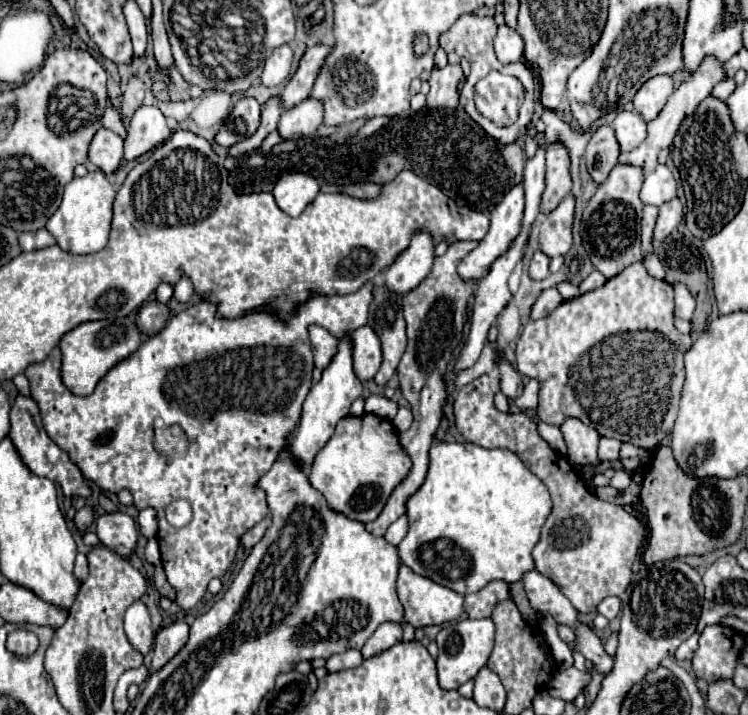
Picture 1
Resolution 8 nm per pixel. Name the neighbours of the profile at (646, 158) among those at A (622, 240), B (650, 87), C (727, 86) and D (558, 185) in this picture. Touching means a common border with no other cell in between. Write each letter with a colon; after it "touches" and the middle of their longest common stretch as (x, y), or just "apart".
A: touches (635, 164)
B: touches (662, 108)
C: touches (717, 84)
D: apart

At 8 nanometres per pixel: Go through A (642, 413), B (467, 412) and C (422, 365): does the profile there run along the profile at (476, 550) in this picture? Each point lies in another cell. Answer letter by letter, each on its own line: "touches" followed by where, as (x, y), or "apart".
A: apart
B: touches (535, 476)
C: touches (423, 481)

